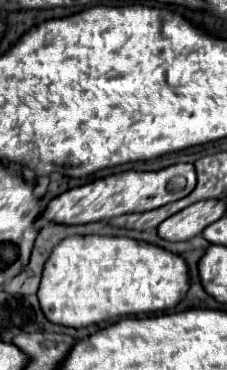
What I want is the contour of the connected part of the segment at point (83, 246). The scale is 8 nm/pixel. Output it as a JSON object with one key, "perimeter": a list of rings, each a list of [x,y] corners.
{"perimeter":[[[70,236],[48,258],[38,298],[50,322],[90,326],[116,316],[174,308],[190,290],[190,268],[180,254],[128,236]]]}

